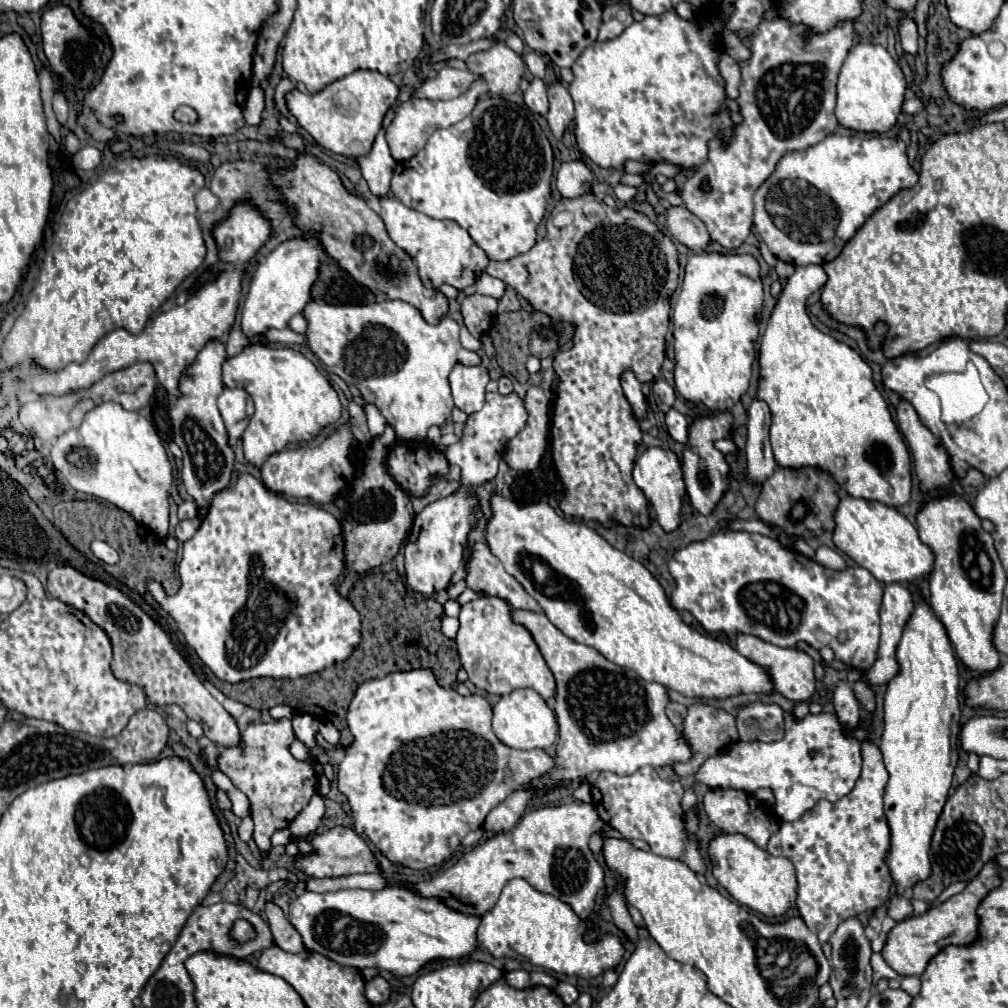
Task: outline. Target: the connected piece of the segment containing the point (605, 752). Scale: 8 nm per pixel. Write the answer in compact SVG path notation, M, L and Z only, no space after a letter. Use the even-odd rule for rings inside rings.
M514 610L514 620L526 626L534 636L556 678L554 712L560 724L556 768L546 778L534 780L534 788L582 780L588 774L602 770L626 776L642 766L664 768L692 758L688 740L678 728L674 728L674 724L670 724L664 712L666 688L662 684L646 682L636 672L612 664L594 648L574 642L562 634L546 614Z

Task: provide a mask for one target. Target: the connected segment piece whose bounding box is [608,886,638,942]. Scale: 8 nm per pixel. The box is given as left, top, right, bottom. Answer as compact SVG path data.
M620 886L616 888L616 892L608 898L608 906L610 906L610 912L612 912L612 918L616 922L616 926L632 940L636 942L638 940L638 934L636 934L636 926L628 914L628 908L626 908L626 900L622 896L622 890Z

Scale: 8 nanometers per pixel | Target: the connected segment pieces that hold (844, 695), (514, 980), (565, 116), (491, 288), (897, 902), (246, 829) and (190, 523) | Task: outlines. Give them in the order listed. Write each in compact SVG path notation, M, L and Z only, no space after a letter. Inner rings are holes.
M840 680L834 690L834 710L842 724L846 724L848 728L856 728L860 720L860 702L846 680Z
M526 970L506 972L506 974L504 974L504 980L506 980L512 988L518 988L518 990L522 990L522 988L528 988L528 986L530 986L530 976L528 976L528 972L526 972Z
M560 82L548 86L548 100L550 100L550 112L546 120L552 134L560 140L566 126L574 120L574 104L570 100L570 92Z
M486 272L482 276L478 276L478 280L476 280L478 294L486 294L486 296L492 296L492 298L500 298L504 294L504 288L506 288L506 284L502 280L492 278Z
M892 896L890 904L888 904L888 916L894 918L896 922L902 922L906 918L910 918L914 914L912 910L912 902L904 896Z
M250 816L242 818L242 822L238 824L238 836L240 836L240 840L248 842L248 840L252 838L252 828L254 828L254 824L252 824L252 818L250 818Z
M194 518L194 520L182 520L178 526L176 526L176 538L180 540L180 542L186 542L186 540L190 540L194 534L196 534L196 530L200 528L200 518Z

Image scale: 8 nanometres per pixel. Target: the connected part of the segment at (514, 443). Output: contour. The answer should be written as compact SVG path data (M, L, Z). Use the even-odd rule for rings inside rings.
M530 386L524 396L528 422L518 436L506 444L504 460L514 470L534 470L548 444L550 428L550 392L542 386Z

